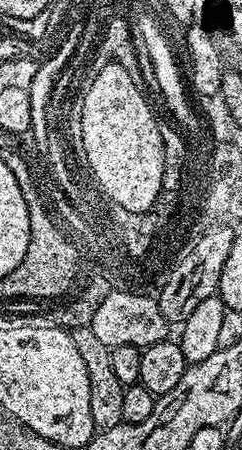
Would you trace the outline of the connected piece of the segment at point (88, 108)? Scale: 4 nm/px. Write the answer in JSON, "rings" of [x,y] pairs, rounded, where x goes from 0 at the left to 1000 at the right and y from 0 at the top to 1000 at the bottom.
{"rings":[[[434,149],[380,164],[384,182],[368,180],[326,231],[339,238],[335,291],[355,358],[368,364],[380,393],[409,402],[409,413],[496,460],[541,471],[603,473],[632,462],[661,436],[674,407],[674,309],[657,300],[653,262],[632,260],[628,240],[595,242],[587,216],[562,216],[550,180],[525,178],[512,162],[475,149]]]}

